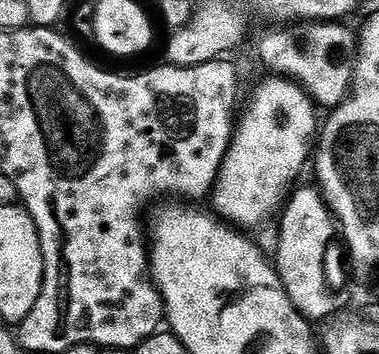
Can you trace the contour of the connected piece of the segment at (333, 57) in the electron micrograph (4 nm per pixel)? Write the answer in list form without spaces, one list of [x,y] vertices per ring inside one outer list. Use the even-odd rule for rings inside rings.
[[[299,21],[282,25],[258,43],[258,55],[275,76],[297,83],[319,108],[339,107],[354,81],[354,64],[358,58],[358,39],[338,21]]]

